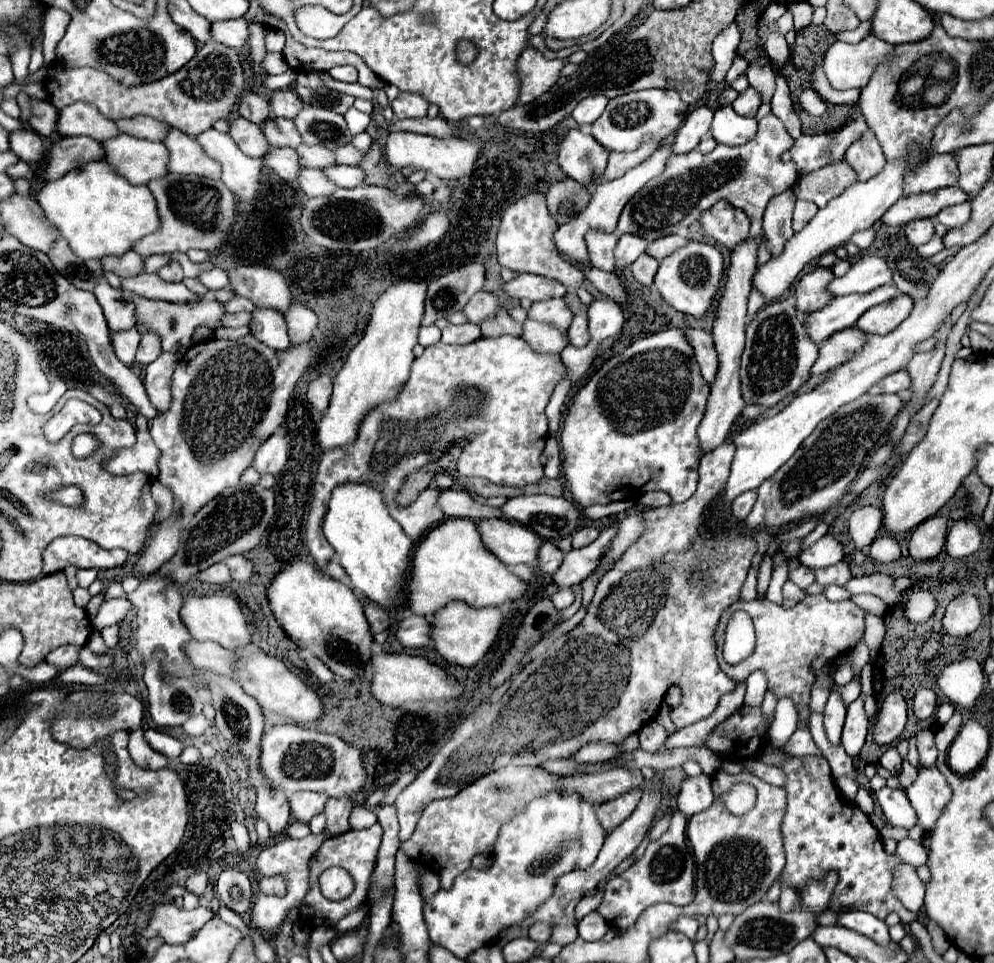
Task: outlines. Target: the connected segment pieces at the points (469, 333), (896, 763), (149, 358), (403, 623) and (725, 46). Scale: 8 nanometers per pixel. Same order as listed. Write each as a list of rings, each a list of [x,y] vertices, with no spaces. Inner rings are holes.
[[[461,324],[461,326],[447,326],[443,328],[441,342],[443,344],[469,344],[481,336],[479,326],[475,324]]]
[[[889,748],[883,756],[881,756],[881,760],[879,760],[879,764],[885,768],[885,770],[889,770],[889,772],[899,772],[901,770],[901,756],[899,756],[899,752],[897,752],[897,748]]]
[[[145,330],[141,334],[141,342],[139,342],[139,350],[137,350],[137,362],[139,364],[149,364],[153,362],[157,356],[161,354],[161,342],[159,342],[159,334]]]
[[[405,616],[397,622],[395,636],[405,648],[423,648],[429,644],[429,622],[423,616]]]
[[[731,22],[715,40],[713,40],[713,58],[715,58],[715,68],[711,72],[711,80],[723,82],[725,74],[733,62],[735,50],[741,42],[741,34],[737,28],[737,22]]]

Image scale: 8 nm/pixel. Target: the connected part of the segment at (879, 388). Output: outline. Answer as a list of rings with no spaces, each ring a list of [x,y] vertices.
[[[899,370],[895,374],[889,374],[887,378],[881,378],[871,390],[869,394],[889,394],[889,392],[901,392],[907,390],[911,386],[911,378],[907,374],[907,370]]]

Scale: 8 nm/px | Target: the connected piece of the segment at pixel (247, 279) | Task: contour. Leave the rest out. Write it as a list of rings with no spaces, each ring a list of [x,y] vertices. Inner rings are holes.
[[[239,266],[227,270],[229,276],[229,290],[237,296],[253,300],[255,306],[275,308],[285,312],[291,306],[291,292],[287,280],[281,272],[265,268],[265,266]],[[249,288],[263,288],[263,290],[249,290]]]

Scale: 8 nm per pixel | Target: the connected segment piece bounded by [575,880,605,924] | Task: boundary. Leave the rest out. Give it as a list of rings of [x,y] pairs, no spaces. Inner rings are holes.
[[[605,880],[599,882],[599,886],[597,886],[599,892],[597,892],[595,896],[591,896],[591,898],[581,898],[581,902],[579,902],[577,908],[575,908],[575,924],[579,924],[587,912],[591,912],[591,910],[595,910],[595,908],[599,906],[599,902],[601,902],[601,898],[603,898],[603,884],[605,884]]]

